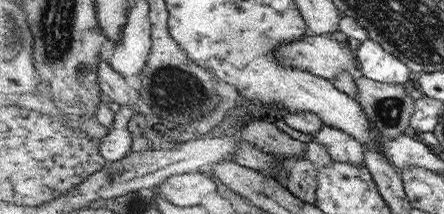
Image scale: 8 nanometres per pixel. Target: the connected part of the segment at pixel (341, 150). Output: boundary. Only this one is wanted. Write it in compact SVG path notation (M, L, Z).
M323 125L315 133L315 141L327 147L334 162L344 162L352 166L365 165L363 145L343 131Z

